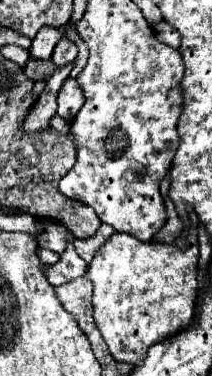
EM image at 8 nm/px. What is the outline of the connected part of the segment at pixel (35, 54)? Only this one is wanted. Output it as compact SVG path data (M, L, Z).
M44 27L42 31L38 31L36 39L32 41L30 47L30 57L32 59L50 59L52 51L56 47L56 43L62 39L60 29L56 27Z

